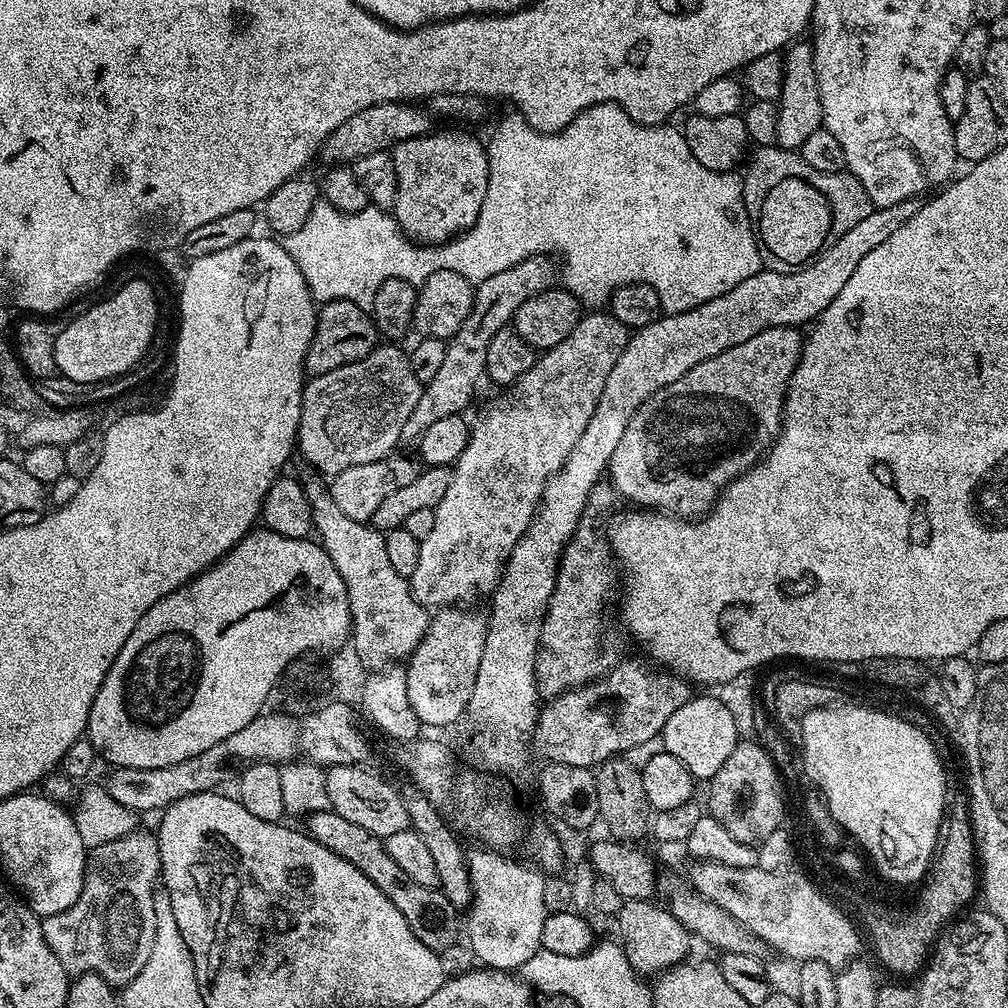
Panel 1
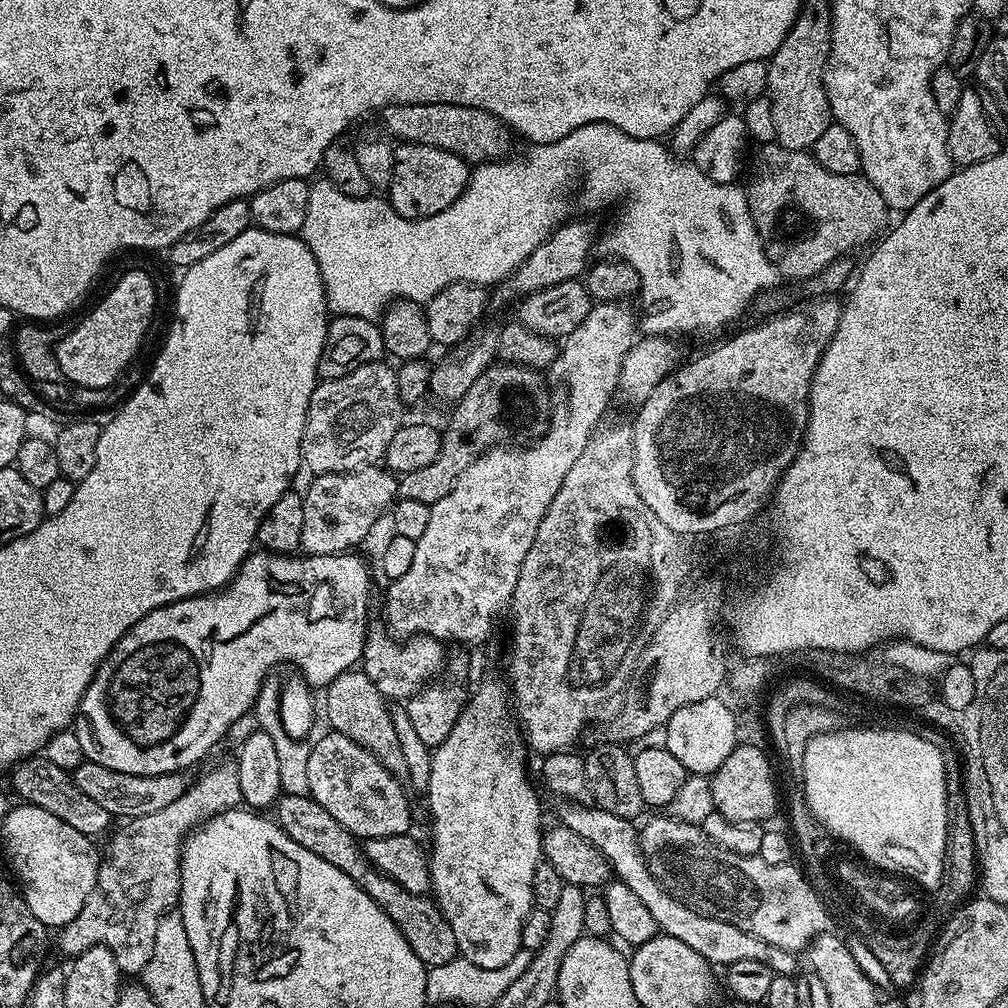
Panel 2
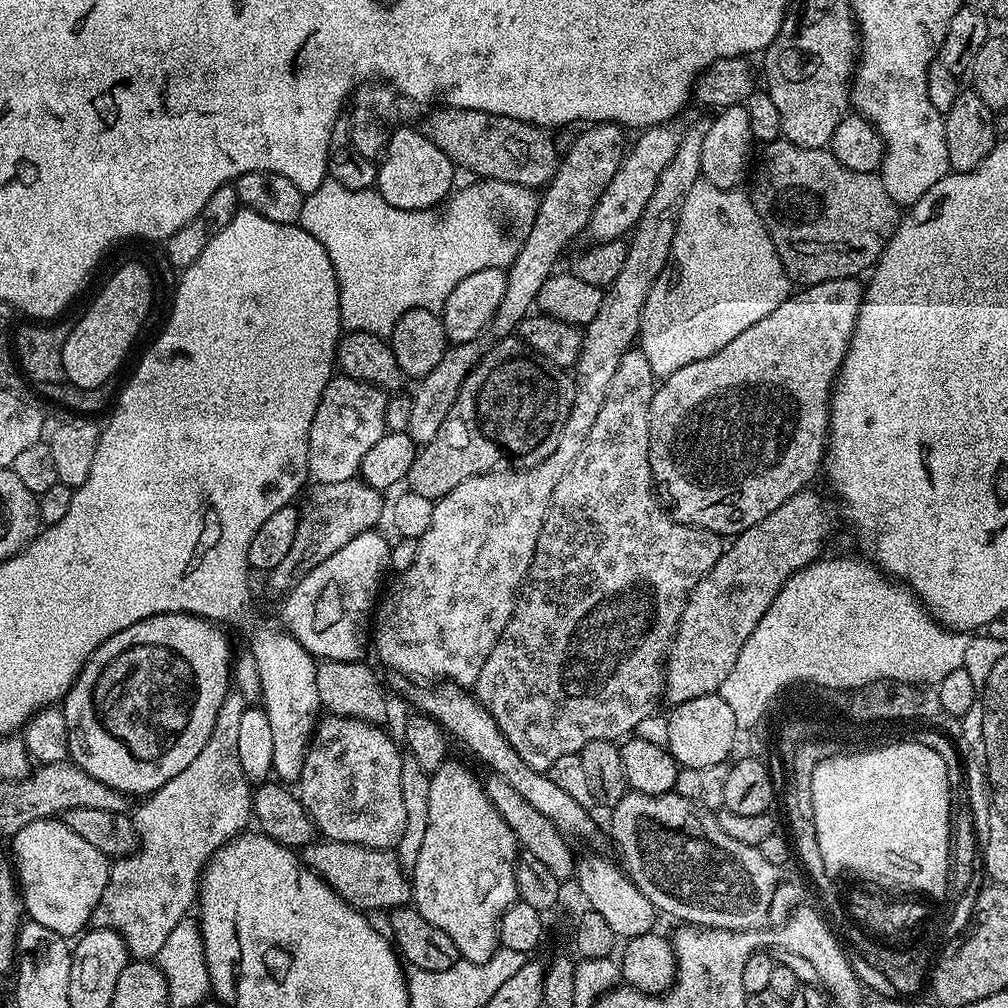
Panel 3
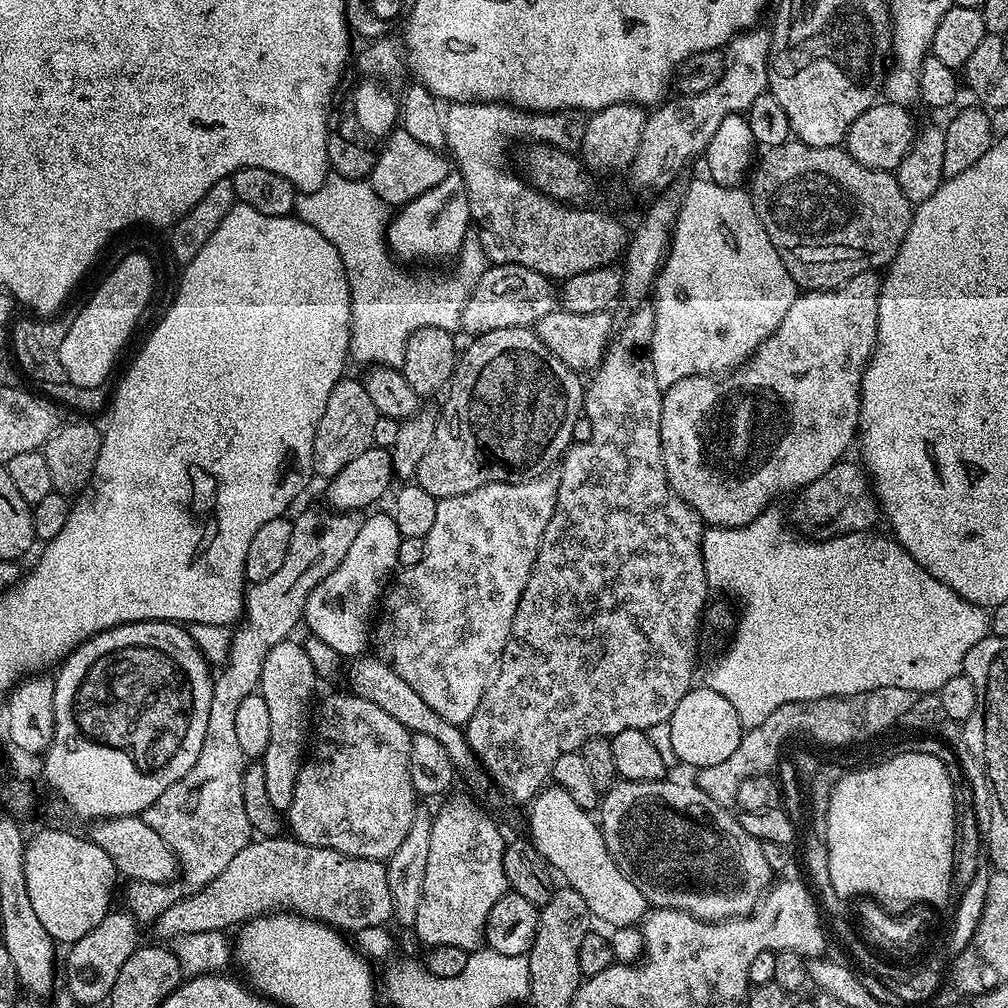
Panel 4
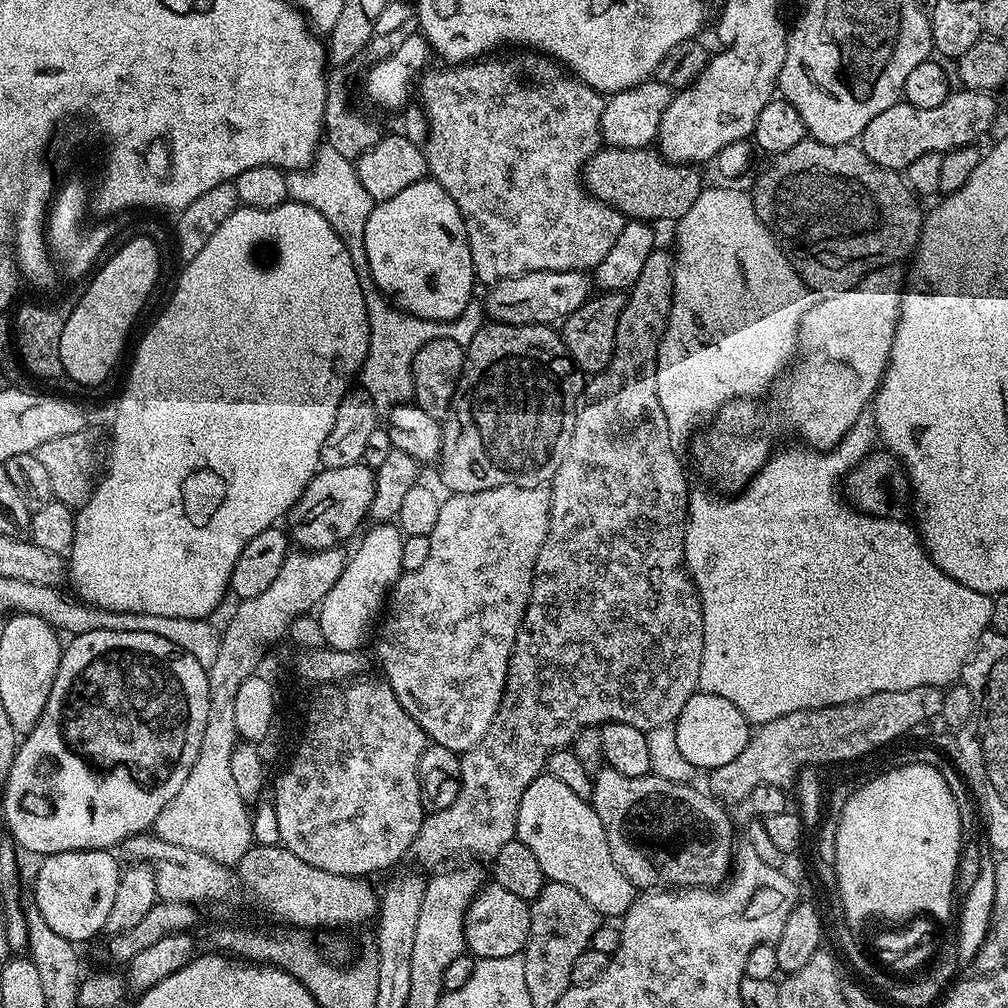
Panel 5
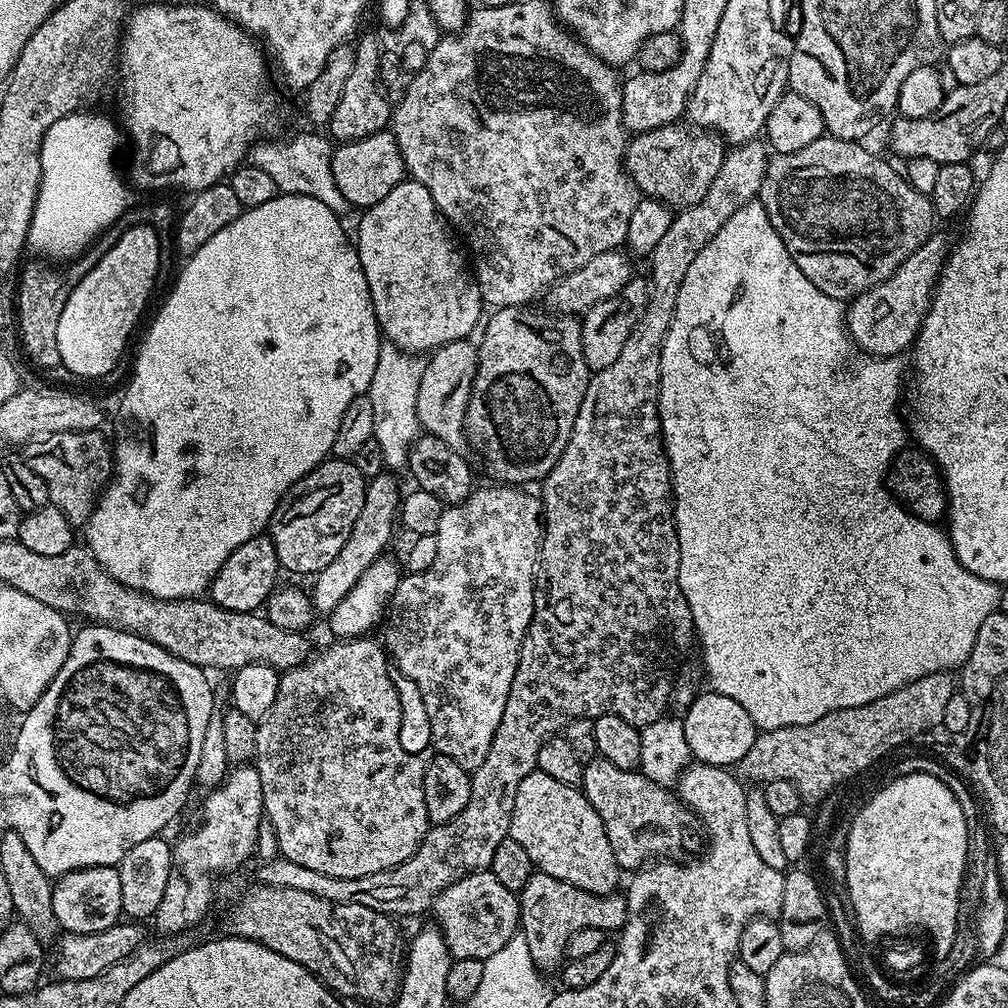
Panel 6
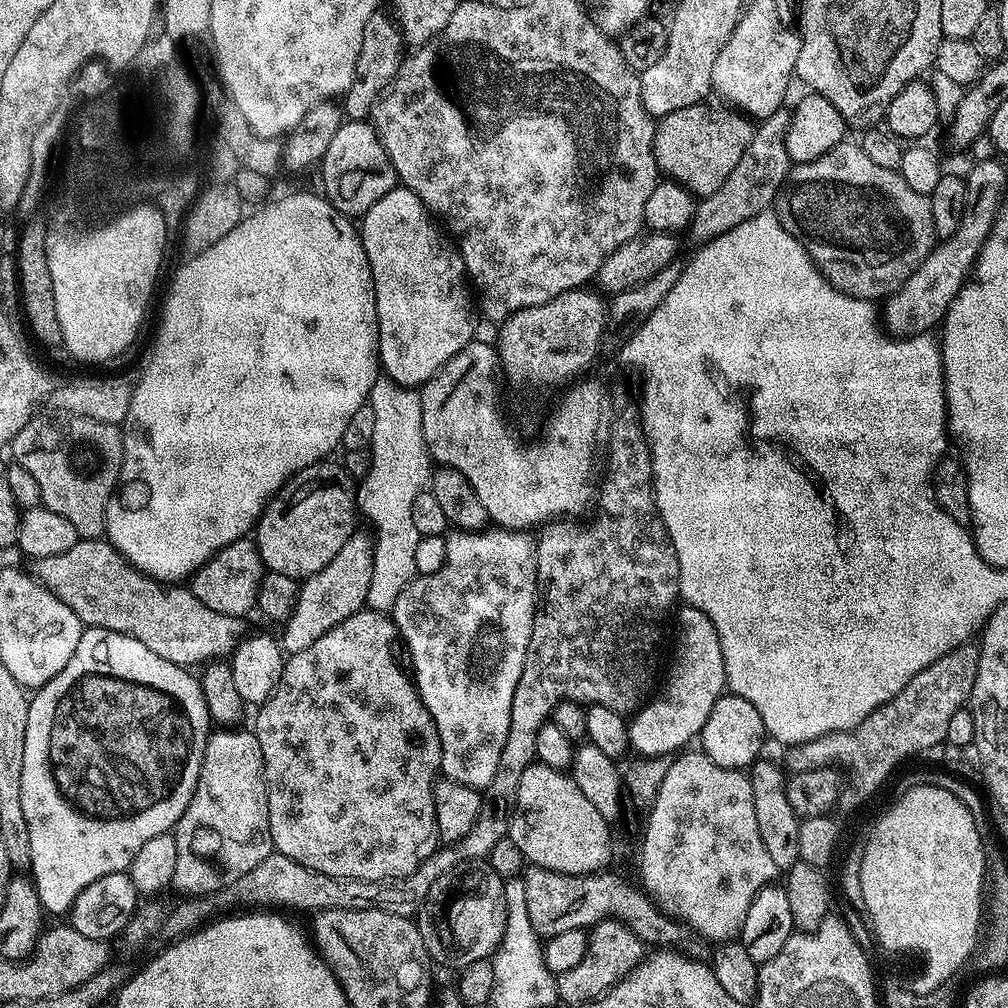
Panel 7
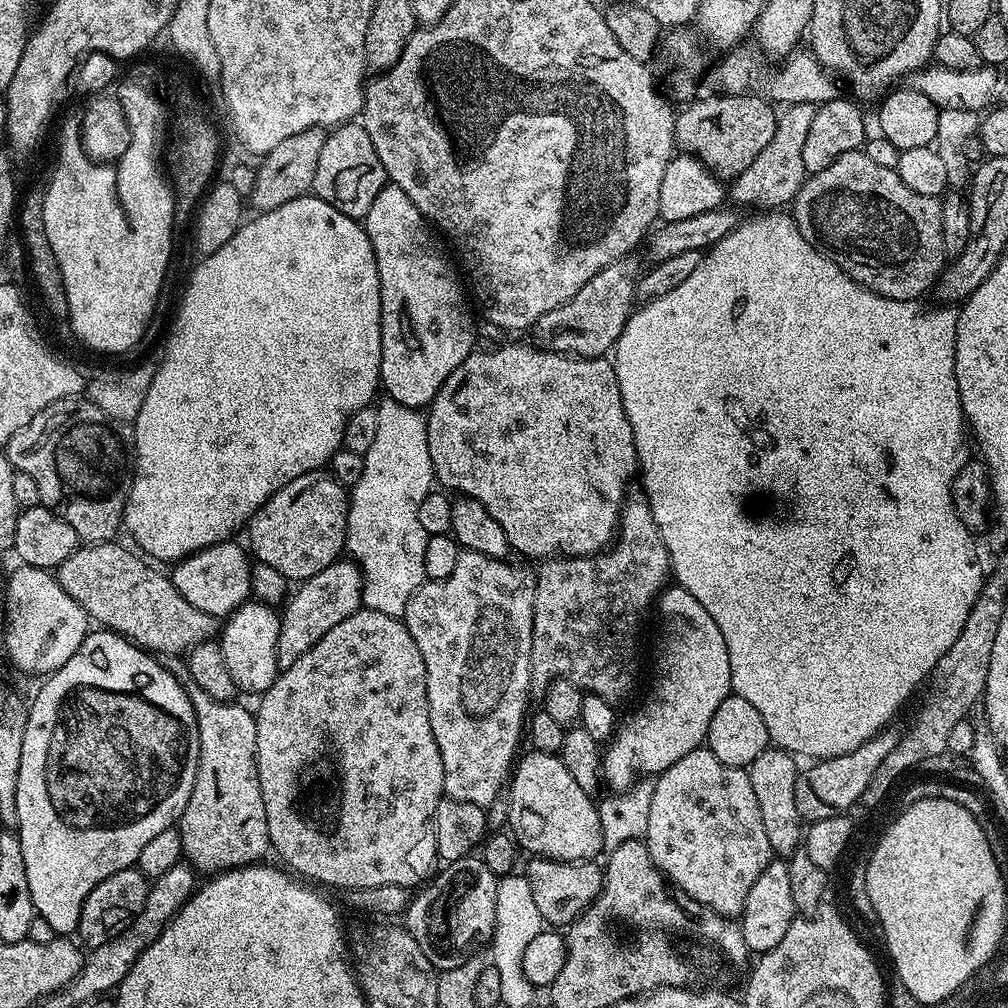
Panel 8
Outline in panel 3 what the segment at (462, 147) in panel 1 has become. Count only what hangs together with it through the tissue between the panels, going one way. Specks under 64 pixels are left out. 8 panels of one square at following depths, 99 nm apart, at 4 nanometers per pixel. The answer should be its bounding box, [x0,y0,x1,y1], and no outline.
[375,127,458,212]

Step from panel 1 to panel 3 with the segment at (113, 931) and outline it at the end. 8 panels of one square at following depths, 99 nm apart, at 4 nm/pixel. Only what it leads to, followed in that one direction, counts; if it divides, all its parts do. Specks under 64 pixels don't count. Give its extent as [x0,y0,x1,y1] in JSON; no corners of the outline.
[91,690,253,961]

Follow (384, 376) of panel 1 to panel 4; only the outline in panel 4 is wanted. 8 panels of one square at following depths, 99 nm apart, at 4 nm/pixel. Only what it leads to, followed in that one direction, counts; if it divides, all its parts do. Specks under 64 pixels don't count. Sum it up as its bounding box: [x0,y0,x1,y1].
[313,379,377,478]

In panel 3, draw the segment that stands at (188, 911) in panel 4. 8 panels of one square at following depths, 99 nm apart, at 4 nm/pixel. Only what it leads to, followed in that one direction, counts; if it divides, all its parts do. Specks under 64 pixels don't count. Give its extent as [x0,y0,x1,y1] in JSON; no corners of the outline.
[302,838,412,914]

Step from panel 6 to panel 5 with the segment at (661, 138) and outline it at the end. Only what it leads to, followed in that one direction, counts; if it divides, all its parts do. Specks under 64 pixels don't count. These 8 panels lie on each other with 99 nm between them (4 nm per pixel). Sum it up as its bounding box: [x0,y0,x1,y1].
[584,147,702,222]

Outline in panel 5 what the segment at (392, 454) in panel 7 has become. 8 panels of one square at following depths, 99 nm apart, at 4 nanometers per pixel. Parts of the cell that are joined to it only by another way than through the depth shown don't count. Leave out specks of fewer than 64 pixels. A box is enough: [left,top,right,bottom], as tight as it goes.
[359,291,486,414]

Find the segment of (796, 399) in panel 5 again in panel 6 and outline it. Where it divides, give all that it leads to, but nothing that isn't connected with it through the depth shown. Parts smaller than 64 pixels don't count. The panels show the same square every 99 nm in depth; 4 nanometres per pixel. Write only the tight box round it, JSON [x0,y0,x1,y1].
[847,230,950,356]

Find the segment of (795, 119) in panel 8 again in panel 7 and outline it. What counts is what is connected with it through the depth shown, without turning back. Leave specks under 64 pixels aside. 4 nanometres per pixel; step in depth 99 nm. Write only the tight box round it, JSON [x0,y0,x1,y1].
[690,110,790,245]

